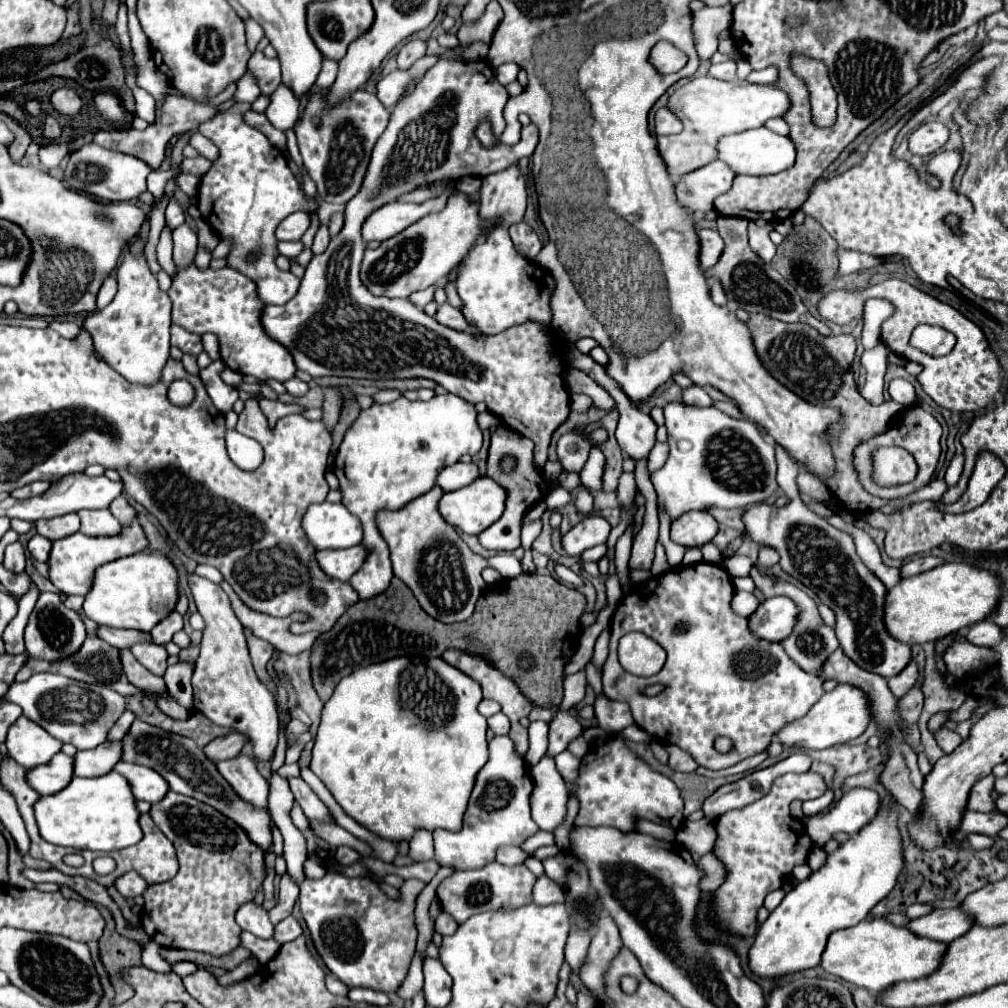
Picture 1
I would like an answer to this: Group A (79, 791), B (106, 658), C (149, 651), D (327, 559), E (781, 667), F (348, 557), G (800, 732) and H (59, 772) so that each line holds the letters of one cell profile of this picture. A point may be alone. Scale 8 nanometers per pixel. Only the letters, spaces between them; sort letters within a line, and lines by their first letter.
A
B
C
D F
E
G
H

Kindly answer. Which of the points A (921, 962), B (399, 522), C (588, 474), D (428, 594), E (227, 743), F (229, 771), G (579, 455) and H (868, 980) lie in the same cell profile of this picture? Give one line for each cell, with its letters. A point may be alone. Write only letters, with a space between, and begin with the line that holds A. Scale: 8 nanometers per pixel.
A H
B D
C
E
F
G

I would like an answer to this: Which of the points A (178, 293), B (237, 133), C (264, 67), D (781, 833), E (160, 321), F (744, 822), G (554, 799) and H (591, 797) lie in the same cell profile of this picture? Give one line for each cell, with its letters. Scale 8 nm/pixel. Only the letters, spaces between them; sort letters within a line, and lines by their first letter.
A
B
C
D F
E
G
H

